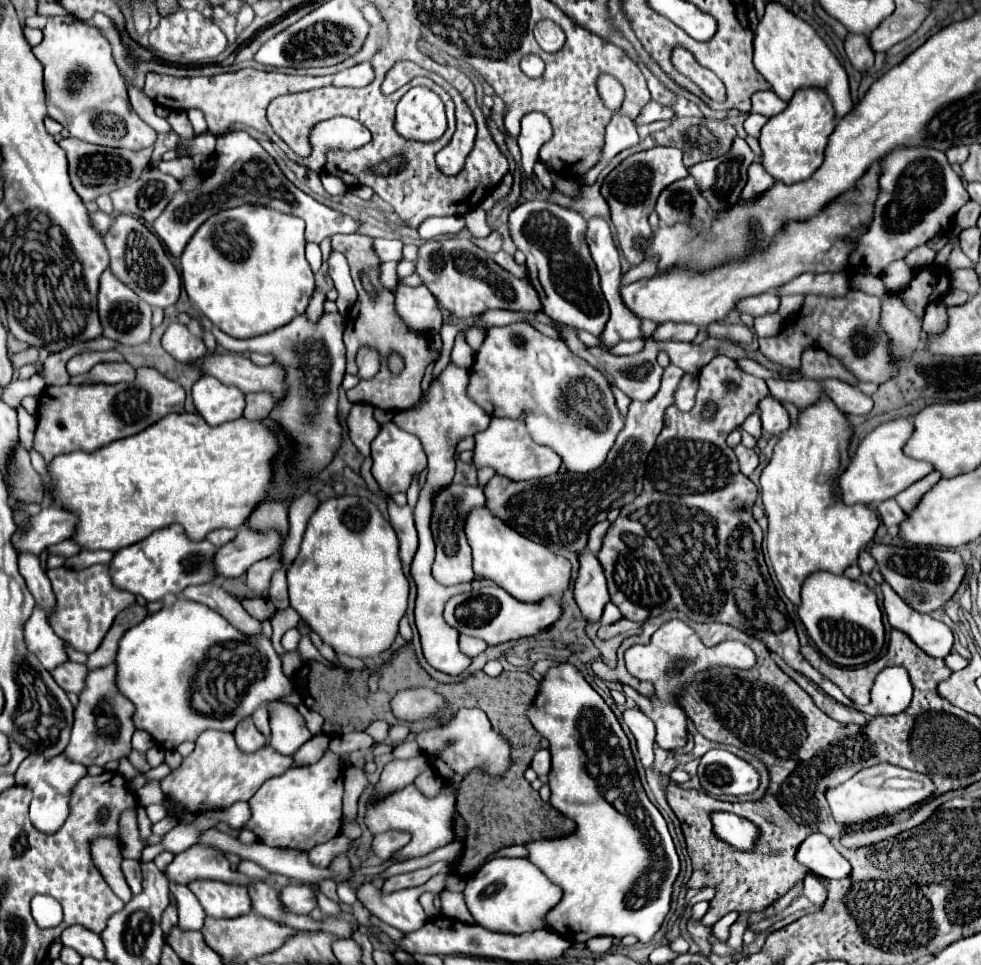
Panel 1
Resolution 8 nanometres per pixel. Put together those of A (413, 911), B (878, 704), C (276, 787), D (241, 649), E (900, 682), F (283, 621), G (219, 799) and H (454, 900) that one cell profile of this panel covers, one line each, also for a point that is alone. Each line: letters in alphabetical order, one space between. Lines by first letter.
A
B E
C
D
F
G
H

